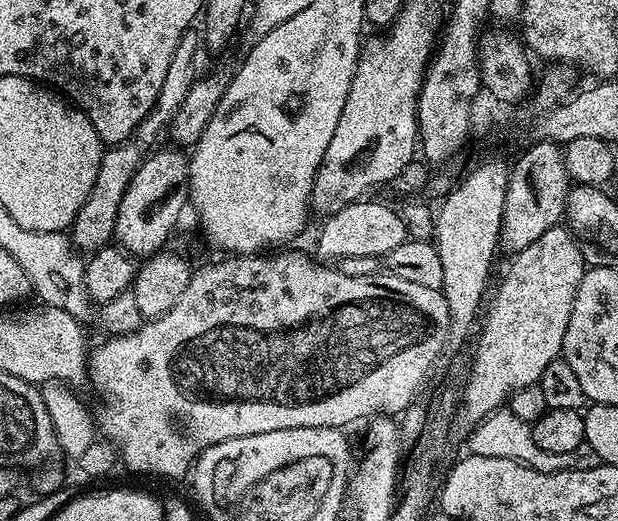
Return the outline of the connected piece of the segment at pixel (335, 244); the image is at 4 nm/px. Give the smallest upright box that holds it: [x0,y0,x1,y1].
[316,199,409,262]

